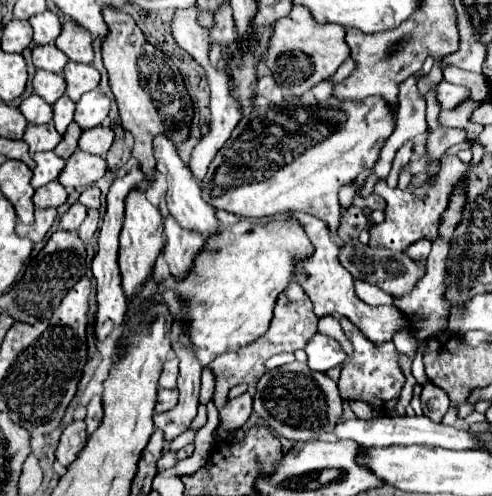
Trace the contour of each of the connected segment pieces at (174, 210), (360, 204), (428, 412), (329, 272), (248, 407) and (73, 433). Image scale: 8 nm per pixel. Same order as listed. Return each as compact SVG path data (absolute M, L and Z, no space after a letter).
M158 134L154 138L154 158L156 158L156 168L158 172L162 172L166 176L166 182L168 182L168 192L166 192L166 202L168 202L168 210L170 214L180 222L180 226L184 228L190 228L190 230L196 230L200 232L204 238L216 234L218 230L208 230L208 228L218 228L218 218L214 216L214 208L204 202L202 198L202 190L198 186L198 182L192 178L190 170L186 168L186 164L180 160L178 152L176 152L176 146L172 144L172 140L166 136L166 134Z
M372 194L368 198L356 198L352 204L356 208L372 208L372 210L384 210L384 206L386 206L386 202L378 194Z
M424 382L424 384L422 384L420 400L422 400L424 416L428 416L430 420L436 420L436 422L442 422L444 414L446 414L448 408L450 408L450 402L448 402L446 392L442 392L442 388L434 386L432 382Z
M296 212L292 214L294 220L300 220L308 240L314 246L312 256L308 256L308 260L300 260L300 264L296 264L296 272L294 278L298 280L298 284L304 288L304 292L310 296L312 304L314 304L314 314L318 318L322 316L344 316L348 318L372 344L384 344L390 342L394 338L394 334L402 332L402 330L412 330L416 326L416 320L412 316L408 316L406 312L402 312L400 308L394 305L368 306L362 300L358 300L355 294L354 279L351 274L339 262L339 247L330 238L330 230L324 224L324 220L308 216Z
M250 392L242 394L238 398L232 398L224 408L220 408L218 428L226 430L226 432L234 432L246 424L250 412L252 412L252 394Z
M84 420L72 422L72 424L64 430L64 434L62 434L62 438L60 438L60 446L58 446L58 450L56 450L58 462L60 462L62 466L70 466L70 464L76 460L78 452L86 446L86 440L88 440L88 436L86 436L86 424L84 424Z

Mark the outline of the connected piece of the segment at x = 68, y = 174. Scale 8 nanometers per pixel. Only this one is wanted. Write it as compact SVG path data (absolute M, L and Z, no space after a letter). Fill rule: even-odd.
M76 150L68 162L66 168L60 174L60 184L64 184L66 190L76 190L78 186L90 186L94 182L98 182L104 172L106 172L108 164L102 156L94 156L82 150Z

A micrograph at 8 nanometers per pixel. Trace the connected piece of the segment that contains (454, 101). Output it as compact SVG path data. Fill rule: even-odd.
M442 80L436 86L436 100L442 110L450 110L450 108L458 106L464 100L464 96L468 96L468 90L464 86L456 86L446 80Z

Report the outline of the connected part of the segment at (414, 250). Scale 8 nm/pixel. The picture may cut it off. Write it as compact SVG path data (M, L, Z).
M422 240L422 242L416 242L416 244L412 244L406 252L408 252L408 256L412 256L412 260L416 260L418 264L426 264L426 258L428 258L428 254L430 254L430 242L428 240Z

